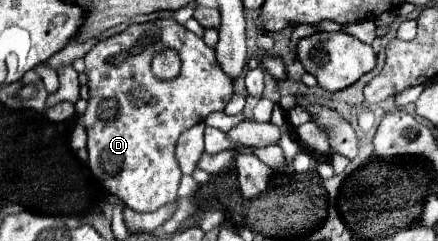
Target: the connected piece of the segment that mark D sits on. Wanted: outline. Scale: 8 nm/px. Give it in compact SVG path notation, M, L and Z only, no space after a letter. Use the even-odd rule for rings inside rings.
M157 18L145 24L131 24L127 30L99 40L85 56L85 74L89 86L87 114L83 114L83 126L87 130L87 166L95 180L111 194L123 200L123 204L135 212L153 212L165 202L177 198L181 170L173 156L177 138L191 126L203 122L207 114L223 110L233 94L233 80L223 72L217 62L217 54L203 38L177 24L173 18ZM175 50L181 58L181 72L177 78L161 80L151 70L151 60L163 52Z

